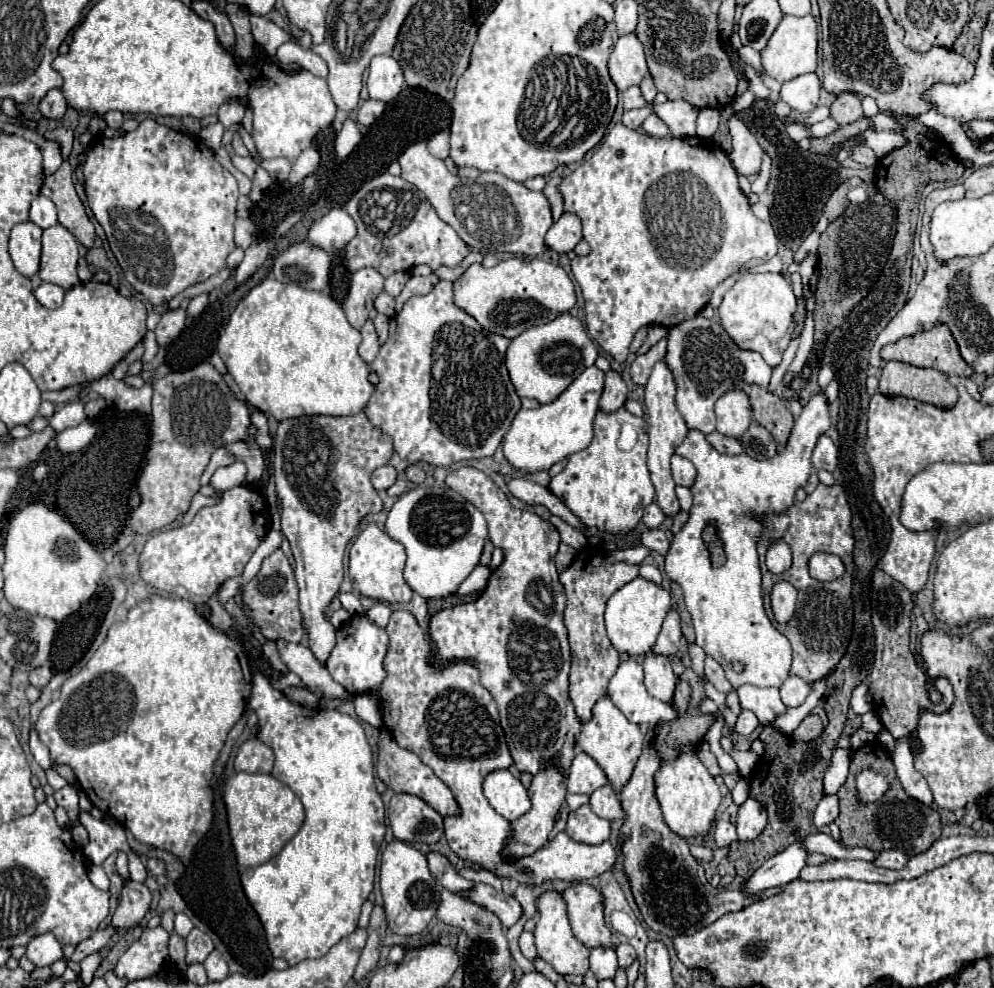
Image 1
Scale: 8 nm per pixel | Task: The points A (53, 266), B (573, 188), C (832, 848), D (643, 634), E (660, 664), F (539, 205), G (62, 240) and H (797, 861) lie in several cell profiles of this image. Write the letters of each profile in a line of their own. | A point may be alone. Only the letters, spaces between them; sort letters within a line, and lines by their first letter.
A G
B
C
D
E
F
H

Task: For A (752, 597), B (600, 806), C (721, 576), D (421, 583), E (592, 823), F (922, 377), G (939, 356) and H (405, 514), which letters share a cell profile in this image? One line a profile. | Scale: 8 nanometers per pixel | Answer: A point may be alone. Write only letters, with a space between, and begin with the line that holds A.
A C
B
D H
E
F
G

